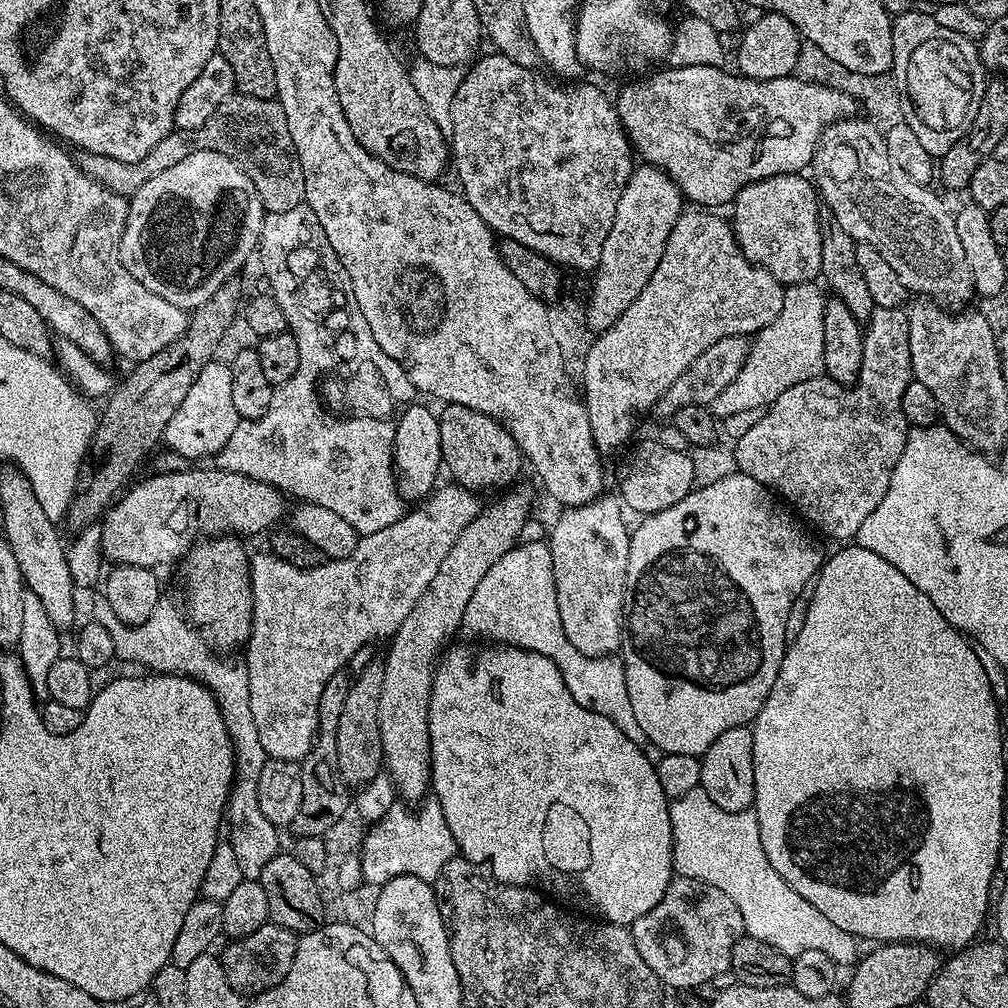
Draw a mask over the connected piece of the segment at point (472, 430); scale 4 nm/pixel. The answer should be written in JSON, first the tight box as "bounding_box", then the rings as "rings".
{"bounding_box":[438,404,522,494],"rings":[[[444,404],[441,409],[438,412],[441,458],[446,472],[448,468],[452,475],[449,477],[477,494],[484,494],[487,488],[506,487],[520,472],[522,453],[503,423],[485,412],[470,410],[470,406]]]}

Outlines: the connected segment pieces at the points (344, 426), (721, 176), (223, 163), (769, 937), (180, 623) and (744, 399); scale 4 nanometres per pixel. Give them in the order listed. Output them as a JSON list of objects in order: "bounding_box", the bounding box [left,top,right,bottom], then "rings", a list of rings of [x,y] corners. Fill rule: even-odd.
[{"bounding_box":[214,344,406,536],"rings":[[[320,344],[320,352],[316,352],[316,356],[320,356],[320,360],[300,360],[298,362],[298,370],[294,370],[294,378],[290,378],[285,384],[279,385],[273,391],[270,398],[270,410],[266,410],[266,414],[262,414],[262,418],[257,420],[241,420],[238,426],[234,426],[234,434],[230,434],[226,446],[222,446],[222,450],[216,453],[214,464],[215,467],[227,472],[241,472],[242,475],[254,478],[258,482],[273,484],[275,488],[280,489],[281,492],[289,497],[300,496],[296,498],[310,504],[326,506],[326,510],[334,510],[334,514],[339,514],[346,522],[350,522],[350,526],[354,526],[354,530],[360,533],[361,536],[374,534],[374,530],[383,530],[385,526],[394,526],[394,522],[400,520],[406,508],[405,501],[402,499],[397,486],[390,486],[388,475],[394,471],[394,462],[386,462],[386,458],[382,458],[382,448],[378,446],[378,440],[380,440],[378,436],[395,436],[396,425],[388,418],[383,420],[375,420],[369,416],[349,416],[345,418],[324,410],[314,394],[314,388],[318,378],[321,377],[321,371],[328,364],[328,353],[323,344]]]},{"bounding_box":[614,66,858,210],"rings":[[[664,66],[656,71],[643,78],[629,79],[625,83],[628,85],[614,96],[620,125],[635,155],[639,159],[641,156],[645,165],[661,168],[675,182],[685,201],[693,200],[696,203],[693,205],[708,210],[719,209],[719,204],[731,205],[741,190],[762,178],[787,172],[803,173],[812,163],[820,133],[834,122],[855,117],[858,112],[850,94],[811,84],[794,74],[773,80],[747,80],[735,71],[724,72],[723,67],[714,66]]]},{"bounding_box":[120,150,265,310],"rings":[[[198,150],[194,154],[186,154],[186,158],[182,158],[182,162],[177,162],[176,165],[170,166],[170,170],[162,170],[162,174],[154,174],[154,178],[150,178],[150,182],[142,182],[142,186],[138,186],[138,190],[130,197],[126,226],[120,239],[120,260],[126,266],[128,273],[142,286],[146,286],[146,290],[158,294],[158,298],[166,298],[166,302],[170,302],[174,306],[185,310],[194,310],[198,306],[202,306],[202,302],[210,299],[223,284],[229,283],[235,277],[232,275],[251,256],[254,256],[260,243],[265,215],[264,203],[258,190],[254,190],[254,182],[250,182],[248,174],[240,169],[237,161],[232,160],[226,154],[218,154],[214,150]]]},{"bounding_box":[668,787,857,966],"rings":[[[701,787],[690,790],[690,794],[671,801],[668,809],[672,823],[672,866],[675,875],[701,880],[710,886],[718,886],[718,890],[722,890],[722,894],[729,896],[734,906],[742,910],[742,922],[747,935],[758,938],[774,946],[774,950],[793,958],[802,954],[802,950],[822,950],[837,966],[844,966],[844,964],[852,966],[857,963],[857,937],[846,934],[846,930],[834,926],[830,918],[814,910],[814,906],[810,906],[810,902],[806,902],[806,898],[802,898],[802,894],[795,892],[784,881],[782,874],[778,874],[778,870],[770,866],[770,858],[766,858],[766,850],[762,850],[762,838],[758,830],[755,811],[727,812],[722,810],[714,806],[714,802],[710,802],[706,790]]]},{"bounding_box":[94,595,281,880],"rings":[[[102,595],[95,601],[94,620],[102,622],[102,626],[106,626],[106,630],[110,630],[110,638],[114,638],[114,646],[116,647],[116,655],[122,661],[129,660],[132,664],[141,664],[141,669],[151,670],[156,674],[171,674],[174,676],[190,676],[197,680],[199,684],[204,684],[211,692],[216,695],[216,701],[220,707],[222,718],[226,722],[226,730],[232,739],[232,745],[236,751],[236,778],[232,785],[232,795],[228,798],[228,807],[226,809],[226,828],[232,833],[227,833],[227,843],[232,845],[235,857],[242,868],[242,874],[246,880],[259,880],[262,874],[262,866],[266,866],[266,862],[270,862],[270,858],[274,858],[281,851],[280,836],[281,833],[270,822],[270,818],[266,818],[266,814],[262,814],[262,806],[258,806],[258,777],[262,774],[262,766],[268,761],[269,756],[266,750],[262,750],[262,742],[258,739],[258,729],[254,727],[254,713],[250,711],[250,678],[248,677],[247,667],[243,663],[232,665],[228,664],[224,668],[224,672],[220,672],[220,660],[215,656],[213,645],[193,625],[190,623],[187,615],[183,611],[180,612],[174,605],[168,601],[168,598],[161,599],[158,606],[154,606],[154,614],[150,614],[150,618],[146,618],[146,622],[141,624],[127,624],[118,618],[118,614],[114,614],[114,606],[110,606],[110,602],[106,602],[106,598]]]},{"bounding_box":[710,282,825,418],"rings":[[[816,282],[789,284],[785,287],[778,318],[774,318],[770,326],[756,333],[742,370],[738,370],[734,382],[730,382],[726,390],[722,390],[722,394],[718,394],[718,398],[714,398],[710,405],[713,416],[723,418],[736,416],[739,412],[755,413],[775,402],[782,390],[790,390],[790,386],[806,382],[824,372],[822,314],[825,299],[825,289]]]}]

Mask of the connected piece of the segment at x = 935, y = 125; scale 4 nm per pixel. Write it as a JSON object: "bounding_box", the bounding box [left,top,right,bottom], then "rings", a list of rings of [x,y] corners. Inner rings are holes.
{"bounding_box":[891,10,986,158],"rings":[[[909,10],[897,15],[892,22],[892,41],[894,42],[894,58],[891,75],[896,81],[896,89],[901,97],[916,111],[920,124],[914,118],[907,121],[910,130],[918,134],[918,142],[933,158],[942,157],[947,150],[958,142],[968,130],[978,110],[979,100],[983,96],[986,83],[986,69],[980,61],[980,50],[977,41],[968,40],[962,34],[954,34],[954,30],[946,30],[935,15]]]}

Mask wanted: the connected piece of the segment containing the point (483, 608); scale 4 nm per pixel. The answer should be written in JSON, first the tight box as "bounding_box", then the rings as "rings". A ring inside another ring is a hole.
{"bounding_box":[463,540,648,746],"rings":[[[544,540],[517,543],[516,547],[498,558],[490,570],[486,570],[482,582],[478,582],[478,590],[474,590],[474,598],[470,598],[470,606],[466,606],[463,627],[469,628],[476,636],[496,635],[497,641],[515,644],[517,648],[550,658],[558,666],[566,682],[566,690],[570,690],[580,706],[610,718],[610,722],[614,722],[630,742],[641,746],[648,744],[630,706],[623,663],[601,662],[597,657],[582,654],[582,650],[574,650],[574,646],[570,646],[566,630],[562,630],[562,614],[558,614],[552,551]]]}

